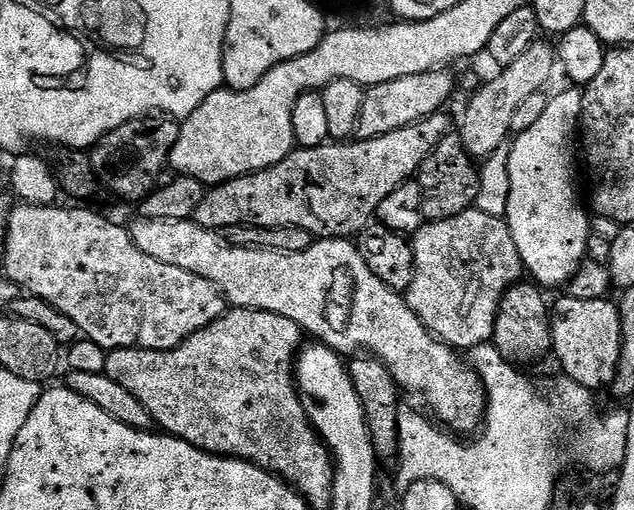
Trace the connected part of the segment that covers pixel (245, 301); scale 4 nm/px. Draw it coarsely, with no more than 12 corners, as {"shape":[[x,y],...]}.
{"shape":[[138,218],[135,245],[226,304],[368,352],[438,424],[473,433],[485,386],[367,269],[356,242],[231,245]]}

